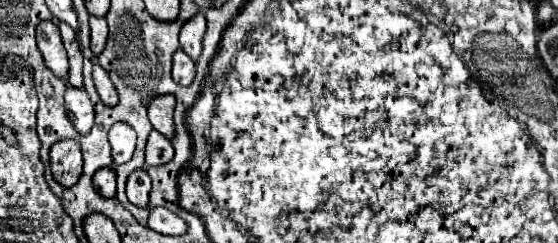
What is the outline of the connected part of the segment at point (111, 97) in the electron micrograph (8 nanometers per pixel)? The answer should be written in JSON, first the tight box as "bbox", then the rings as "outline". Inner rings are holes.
{"bbox":[92,64,118,106],"outline":[[[94,64],[92,80],[94,80],[94,86],[96,86],[96,90],[98,90],[98,94],[100,94],[102,102],[104,102],[106,106],[116,106],[116,104],[118,104],[118,94],[116,94],[116,88],[112,86],[110,78],[106,76],[106,72],[104,72],[98,64]]]}

